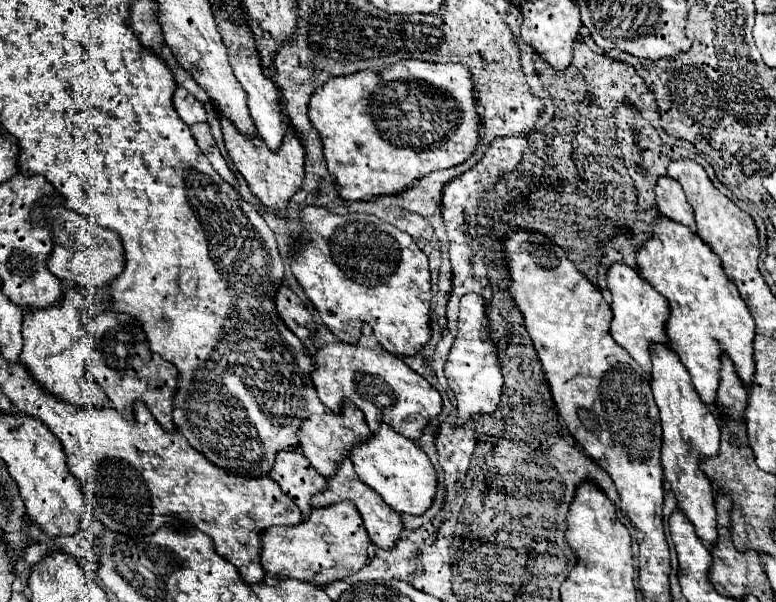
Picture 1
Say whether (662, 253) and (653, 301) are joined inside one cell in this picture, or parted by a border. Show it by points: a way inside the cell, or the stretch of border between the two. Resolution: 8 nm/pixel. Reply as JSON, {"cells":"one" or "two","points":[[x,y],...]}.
{"cells":"two","points":[[636,267],[637,272],[659,294],[662,294],[669,303],[670,316],[665,324],[668,343]]}

